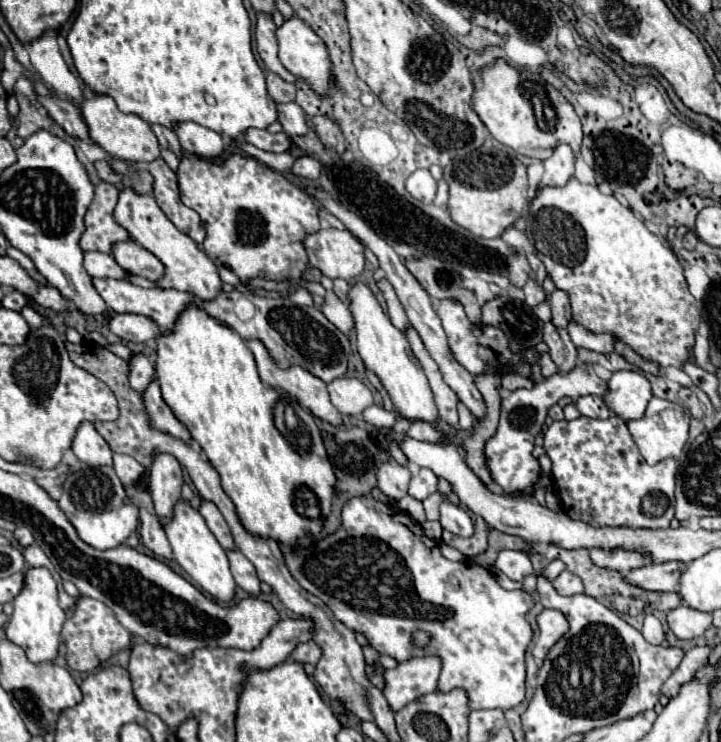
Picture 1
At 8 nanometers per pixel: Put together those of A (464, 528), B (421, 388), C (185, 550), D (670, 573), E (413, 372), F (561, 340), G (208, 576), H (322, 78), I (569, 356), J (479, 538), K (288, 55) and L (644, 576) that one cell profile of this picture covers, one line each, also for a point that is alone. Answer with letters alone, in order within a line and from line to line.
A
B E
C G
D L
F I
H K
J

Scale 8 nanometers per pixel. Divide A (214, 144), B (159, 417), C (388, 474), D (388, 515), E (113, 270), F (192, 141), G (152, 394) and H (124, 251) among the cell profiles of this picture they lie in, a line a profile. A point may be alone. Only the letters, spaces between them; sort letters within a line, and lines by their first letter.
A F
B G
C
D
E
H

